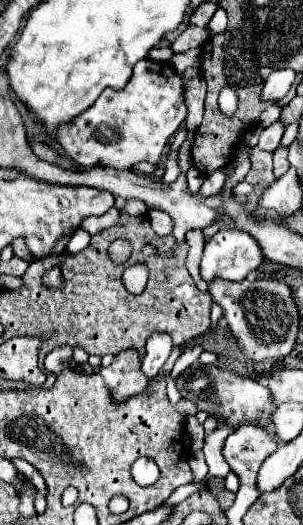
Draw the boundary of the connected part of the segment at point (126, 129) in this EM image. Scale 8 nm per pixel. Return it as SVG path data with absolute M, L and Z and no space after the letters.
M144 58L134 66L132 76L122 90L106 88L96 104L82 112L72 124L62 126L58 132L58 142L72 160L86 168L130 168L140 160L156 166L168 140L186 120L184 80L196 76L200 76L198 68L188 68L184 74L178 74L168 64Z

